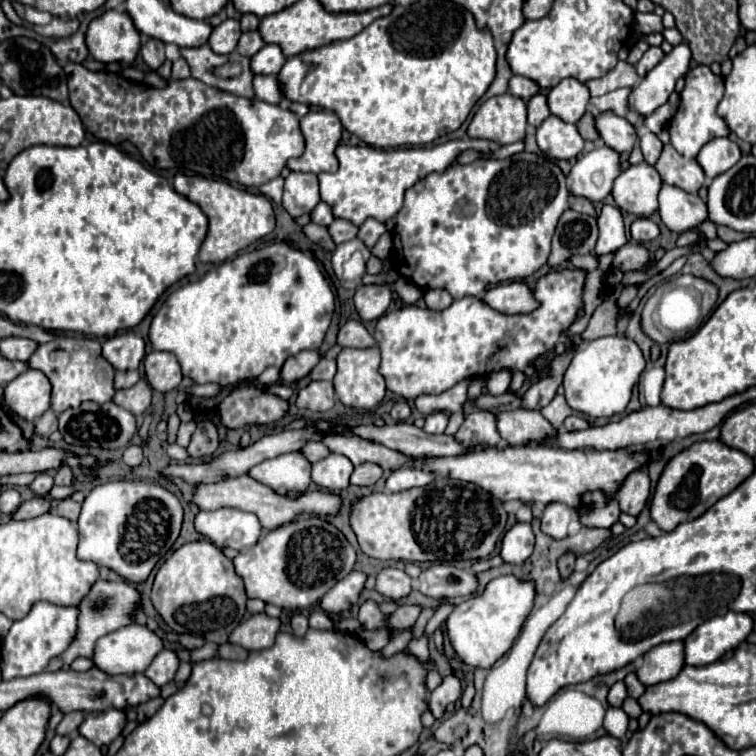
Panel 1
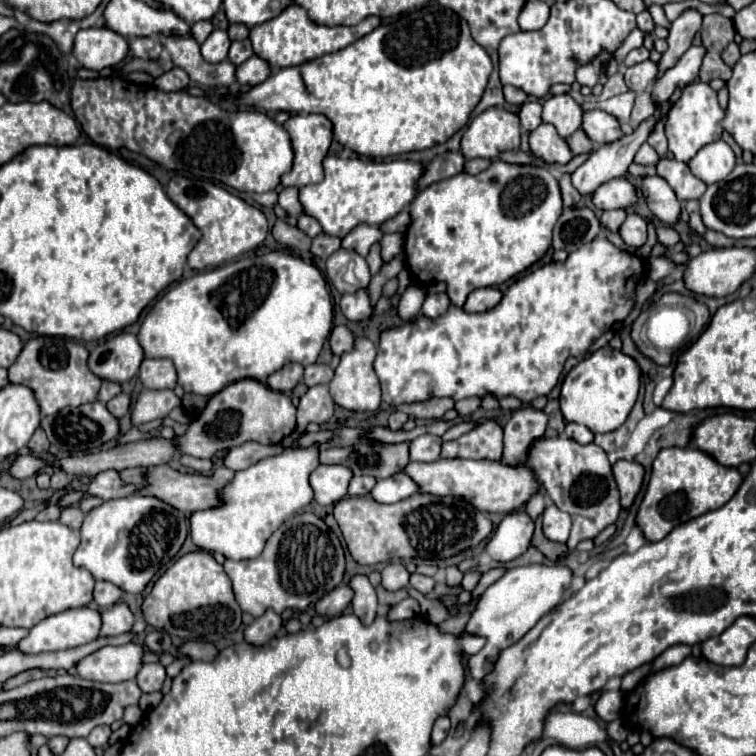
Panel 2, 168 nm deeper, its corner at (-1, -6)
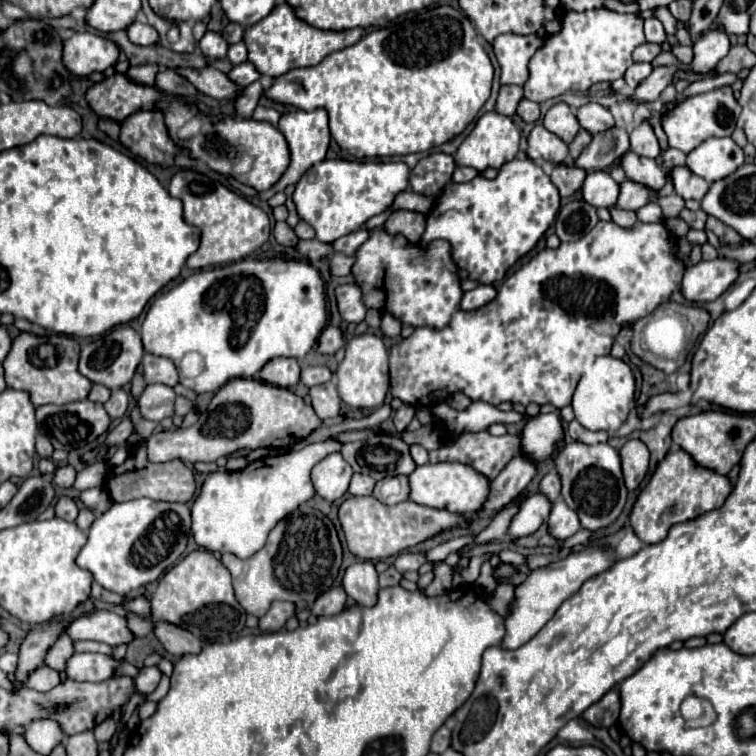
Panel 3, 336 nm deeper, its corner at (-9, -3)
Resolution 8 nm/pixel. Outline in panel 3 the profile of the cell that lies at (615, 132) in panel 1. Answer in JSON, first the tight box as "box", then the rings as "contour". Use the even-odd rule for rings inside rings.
{"box":[576,103,614,135],"contour":[[[598,103],[582,105],[576,111],[576,117],[578,117],[580,127],[584,127],[592,135],[602,133],[602,129],[610,129],[610,125],[614,125],[614,117],[610,115],[610,111]]]}

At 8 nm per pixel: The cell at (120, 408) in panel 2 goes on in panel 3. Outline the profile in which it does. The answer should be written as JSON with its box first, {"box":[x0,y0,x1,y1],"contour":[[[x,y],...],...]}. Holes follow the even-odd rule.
{"box":[104,389,130,419],"contour":[[[114,389],[112,395],[110,395],[110,399],[104,403],[104,409],[110,415],[110,419],[120,419],[120,417],[126,415],[128,403],[130,403],[128,393],[124,389]]]}

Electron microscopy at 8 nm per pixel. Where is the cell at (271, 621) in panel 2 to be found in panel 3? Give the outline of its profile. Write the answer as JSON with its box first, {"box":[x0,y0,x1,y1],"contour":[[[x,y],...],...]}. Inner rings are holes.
{"box":[260,601,294,631],"contour":[[[274,601],[274,605],[268,609],[268,613],[260,619],[260,629],[262,631],[280,631],[294,615],[294,603],[290,601]]]}

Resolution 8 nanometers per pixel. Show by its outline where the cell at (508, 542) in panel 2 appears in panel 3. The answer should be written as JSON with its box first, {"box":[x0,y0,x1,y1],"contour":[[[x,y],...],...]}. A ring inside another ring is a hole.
{"box":[508,493,552,539],"contour":[[[544,493],[530,495],[522,503],[520,511],[514,515],[510,529],[508,529],[508,535],[512,539],[532,535],[544,523],[544,519],[550,515],[550,507],[552,507],[552,503],[548,501],[548,497]]]}

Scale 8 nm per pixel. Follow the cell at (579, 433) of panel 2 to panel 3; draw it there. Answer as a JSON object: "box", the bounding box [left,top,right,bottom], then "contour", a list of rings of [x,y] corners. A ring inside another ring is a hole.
{"box":[568,419,608,445],"contour":[[[576,419],[570,421],[570,425],[568,425],[568,435],[570,435],[574,441],[582,441],[582,443],[588,443],[588,445],[604,443],[604,441],[608,439],[608,433],[606,433],[606,431],[590,431],[590,429],[582,427]]]}

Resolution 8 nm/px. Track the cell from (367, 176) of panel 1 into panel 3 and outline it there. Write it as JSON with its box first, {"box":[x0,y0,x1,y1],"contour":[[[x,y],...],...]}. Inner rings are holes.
{"box":[292,159,410,243],"contour":[[[326,159],[312,165],[296,183],[292,201],[296,213],[316,231],[316,239],[322,243],[332,243],[352,231],[358,231],[370,217],[388,209],[394,197],[408,189],[406,177],[410,169],[406,163],[380,163],[380,161],[344,161]]]}

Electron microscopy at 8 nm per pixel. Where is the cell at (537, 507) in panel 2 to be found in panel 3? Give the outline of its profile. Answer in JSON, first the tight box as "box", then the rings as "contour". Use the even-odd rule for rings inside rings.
{"box":[540,471,562,501],"contour":[[[550,471],[540,481],[540,493],[546,493],[546,497],[550,497],[550,501],[558,499],[560,487],[562,487],[562,483],[560,483],[560,475],[556,471]]]}

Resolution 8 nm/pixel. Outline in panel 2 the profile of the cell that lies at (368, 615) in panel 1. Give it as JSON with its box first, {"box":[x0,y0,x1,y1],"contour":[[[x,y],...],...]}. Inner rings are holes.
{"box":[350,576,378,624],"contour":[[[356,576],[352,578],[350,586],[354,588],[354,600],[352,608],[354,614],[362,620],[362,624],[372,624],[378,616],[378,600],[376,600],[376,590],[368,582],[366,576]]]}

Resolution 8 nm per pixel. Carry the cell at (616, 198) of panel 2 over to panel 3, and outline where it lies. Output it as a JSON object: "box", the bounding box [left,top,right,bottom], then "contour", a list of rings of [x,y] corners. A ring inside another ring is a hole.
{"box":[580,171,618,207],"contour":[[[592,171],[580,187],[582,199],[592,207],[610,207],[618,199],[618,183],[606,171]]]}

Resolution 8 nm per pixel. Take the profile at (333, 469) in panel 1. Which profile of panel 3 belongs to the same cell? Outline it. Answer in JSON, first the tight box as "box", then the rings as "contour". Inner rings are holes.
{"box":[312,451,354,501],"contour":[[[336,451],[336,453],[326,455],[318,465],[314,465],[312,483],[320,497],[334,501],[334,499],[340,499],[348,491],[352,473],[354,471],[350,469],[350,465]]]}

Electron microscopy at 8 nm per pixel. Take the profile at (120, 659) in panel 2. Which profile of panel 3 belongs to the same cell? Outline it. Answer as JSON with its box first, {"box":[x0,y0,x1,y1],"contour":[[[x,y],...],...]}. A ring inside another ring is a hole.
{"box":[66,653,118,681],"contour":[[[74,653],[66,661],[66,677],[72,681],[106,681],[114,675],[114,667],[118,661],[114,661],[110,655],[100,653]]]}

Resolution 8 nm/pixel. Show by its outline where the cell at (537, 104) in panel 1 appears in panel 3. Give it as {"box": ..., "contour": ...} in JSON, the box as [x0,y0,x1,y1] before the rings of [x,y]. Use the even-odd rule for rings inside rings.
{"box":[516,99,540,123],"contour":[[[522,99],[518,103],[516,115],[522,117],[522,121],[526,121],[526,123],[536,123],[538,117],[540,117],[540,107],[538,107],[538,103],[534,103],[530,99]]]}

